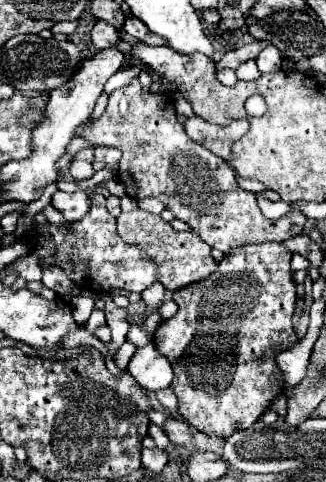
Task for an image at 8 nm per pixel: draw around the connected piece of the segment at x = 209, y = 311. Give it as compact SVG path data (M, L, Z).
M264 243L264 245L248 245L248 247L238 247L238 249L232 249L224 255L224 259L218 263L216 271L202 279L200 283L192 283L188 287L182 287L180 291L174 291L174 301L178 305L178 313L168 319L168 321L162 321L154 333L154 347L172 363L172 369L174 369L174 381L170 385L170 389L174 391L174 395L178 397L178 413L194 427L194 429L200 429L202 433L210 435L210 437L230 437L232 433L240 431L240 429L248 429L252 427L270 407L270 403L282 393L284 389L284 375L278 373L278 365L276 365L276 355L280 351L286 351L290 347L294 347L298 343L298 337L292 329L292 313L294 313L294 307L296 307L296 283L294 283L294 277L292 277L292 271L290 271L290 257L288 251L284 251L284 245L282 243Z

